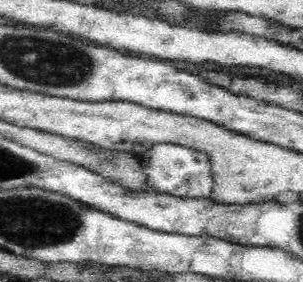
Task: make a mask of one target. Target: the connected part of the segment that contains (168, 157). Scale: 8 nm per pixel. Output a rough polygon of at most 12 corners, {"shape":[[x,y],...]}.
{"shape":[[178,144],[142,156],[157,193],[210,199],[209,156]]}

